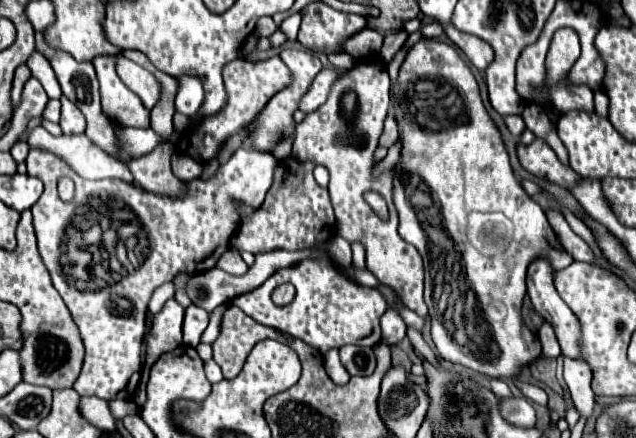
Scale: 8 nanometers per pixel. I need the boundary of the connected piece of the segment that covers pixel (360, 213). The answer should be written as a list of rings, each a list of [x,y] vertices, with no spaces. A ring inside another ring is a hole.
[[[370,55],[352,69],[342,73],[330,95],[322,107],[308,113],[302,123],[296,125],[292,155],[300,161],[314,161],[316,165],[324,165],[330,171],[330,197],[336,213],[336,231],[348,243],[360,241],[366,251],[366,267],[376,275],[380,283],[394,287],[394,291],[402,291],[402,301],[408,309],[418,313],[420,317],[428,315],[426,303],[422,299],[424,291],[424,267],[422,257],[410,243],[406,243],[400,235],[396,235],[398,213],[392,203],[392,183],[394,171],[386,171],[380,177],[372,177],[374,151],[378,145],[378,137],[382,133],[382,123],[388,115],[390,107],[390,77],[386,63],[378,55]],[[364,191],[376,191],[388,203],[390,219],[380,221],[376,213],[362,199]]]

